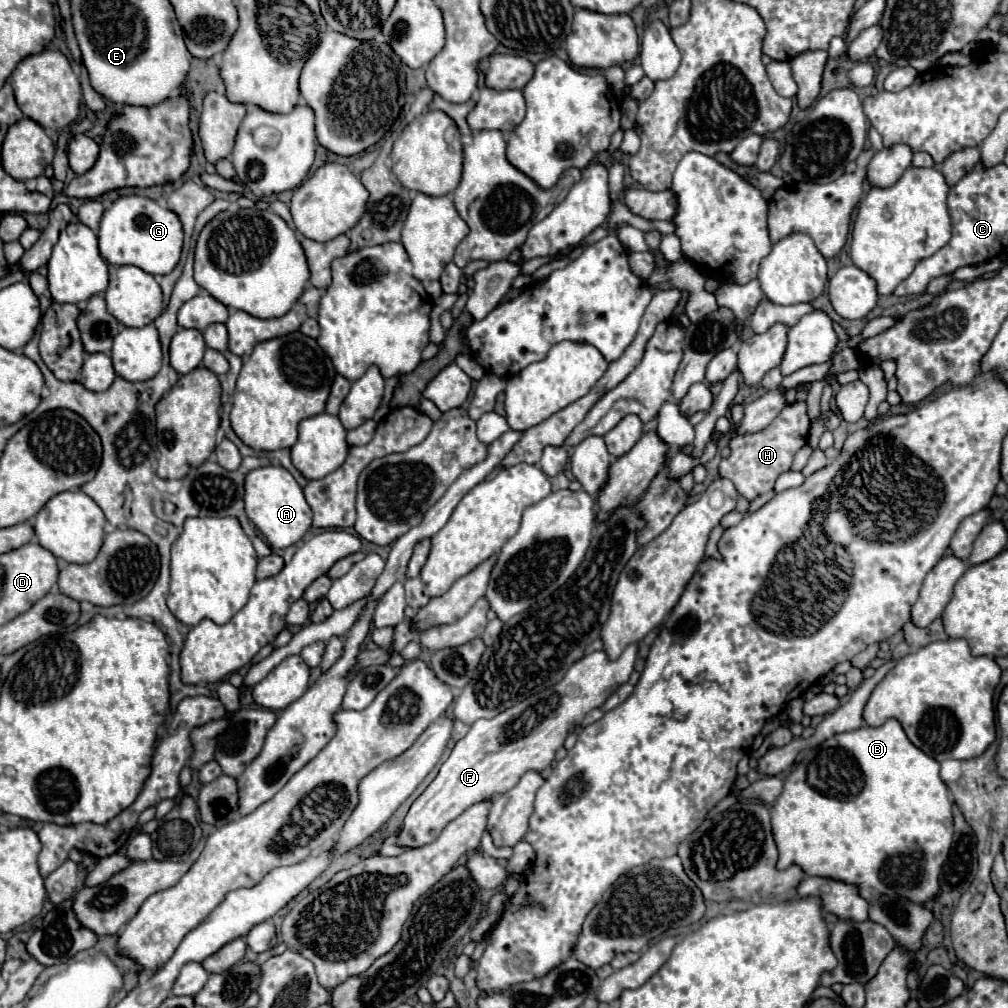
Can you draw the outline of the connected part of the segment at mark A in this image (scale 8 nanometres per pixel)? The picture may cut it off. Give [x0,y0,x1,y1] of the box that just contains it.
[244,466,312,548]

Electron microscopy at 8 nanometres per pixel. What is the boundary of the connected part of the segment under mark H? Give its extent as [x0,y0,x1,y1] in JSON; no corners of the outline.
[720,402,810,500]

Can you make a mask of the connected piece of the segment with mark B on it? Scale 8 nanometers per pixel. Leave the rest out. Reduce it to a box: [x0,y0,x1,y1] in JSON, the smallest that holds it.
[770,720,952,904]

